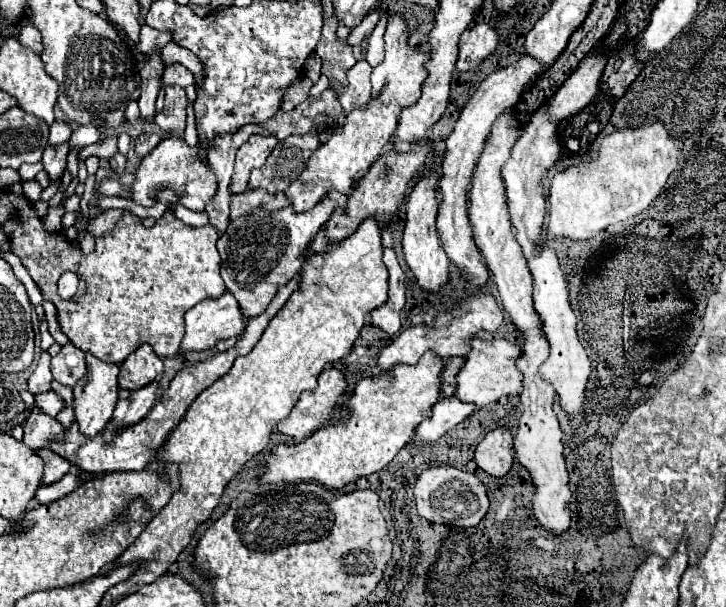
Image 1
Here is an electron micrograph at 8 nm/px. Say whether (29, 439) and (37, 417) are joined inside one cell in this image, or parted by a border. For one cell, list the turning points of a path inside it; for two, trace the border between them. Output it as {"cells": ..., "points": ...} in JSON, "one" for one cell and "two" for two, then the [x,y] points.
{"cells":"one","points":[[33,437]]}

